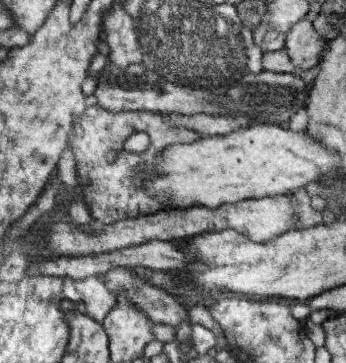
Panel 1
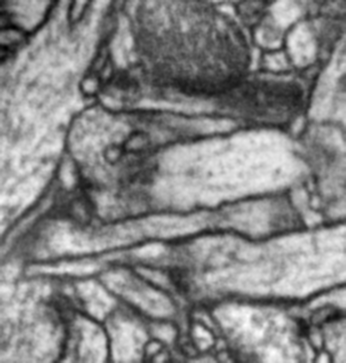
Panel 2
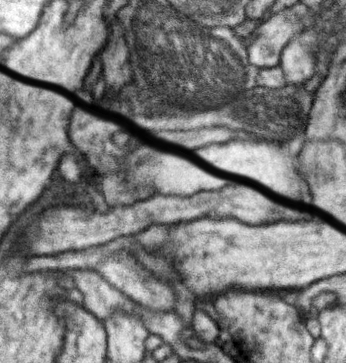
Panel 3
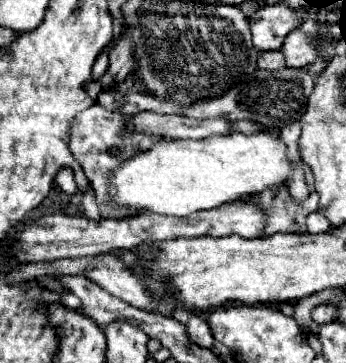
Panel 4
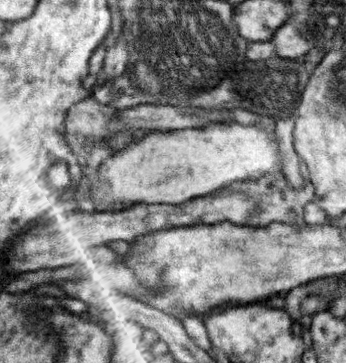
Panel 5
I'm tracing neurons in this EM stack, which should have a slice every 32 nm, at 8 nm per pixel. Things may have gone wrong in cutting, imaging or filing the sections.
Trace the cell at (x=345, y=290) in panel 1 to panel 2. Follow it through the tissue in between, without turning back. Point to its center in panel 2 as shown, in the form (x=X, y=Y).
(x=344, y=300)

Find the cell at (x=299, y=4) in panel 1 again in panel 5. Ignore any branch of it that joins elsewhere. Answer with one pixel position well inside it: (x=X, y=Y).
(x=257, y=18)

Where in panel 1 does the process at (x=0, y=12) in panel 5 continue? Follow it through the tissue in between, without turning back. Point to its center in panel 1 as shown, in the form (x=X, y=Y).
(x=30, y=5)

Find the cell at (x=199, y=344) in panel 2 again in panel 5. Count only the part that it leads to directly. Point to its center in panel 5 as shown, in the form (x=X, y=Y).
(x=194, y=327)

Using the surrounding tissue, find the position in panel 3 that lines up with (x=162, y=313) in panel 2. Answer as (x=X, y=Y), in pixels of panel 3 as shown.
(x=163, y=306)

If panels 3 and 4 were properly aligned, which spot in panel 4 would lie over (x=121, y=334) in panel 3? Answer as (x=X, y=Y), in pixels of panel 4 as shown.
(x=123, y=338)

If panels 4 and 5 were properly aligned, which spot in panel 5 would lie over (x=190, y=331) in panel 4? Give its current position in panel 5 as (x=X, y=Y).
(x=188, y=331)

